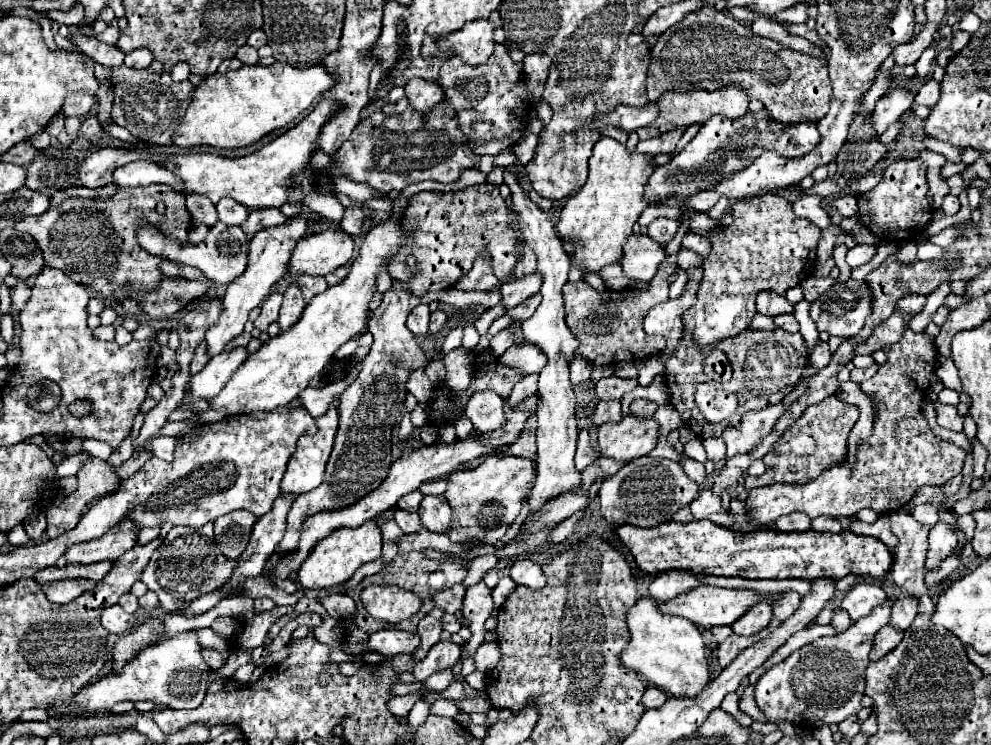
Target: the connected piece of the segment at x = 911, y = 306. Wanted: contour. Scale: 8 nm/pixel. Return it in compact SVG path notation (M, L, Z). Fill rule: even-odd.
M907 295L907 297L899 299L899 303L897 303L897 309L903 311L903 313L907 313L907 315L911 315L911 313L915 315L923 307L925 307L925 297L923 295Z

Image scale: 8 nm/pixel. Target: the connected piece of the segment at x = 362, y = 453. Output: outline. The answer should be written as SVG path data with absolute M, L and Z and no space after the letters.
M392 286L383 295L381 307L375 309L369 319L369 331L375 337L371 351L361 361L361 371L359 371L357 379L339 395L339 403L341 403L337 407L339 409L339 429L335 435L335 445L333 445L329 463L327 463L325 481L317 489L313 489L309 493L301 493L293 501L289 519L287 519L287 531L279 543L279 551L289 553L297 547L299 527L309 515L313 515L317 511L325 511L325 509L347 507L347 505L355 503L357 499L365 497L367 493L371 493L373 489L377 489L385 481L389 467L393 463L393 459L391 459L391 431L405 413L407 379L409 379L411 371L429 363L423 349L417 345L415 335L407 329L405 319L417 303L430 304L433 301L460 307L461 310L466 310L472 304L491 308L501 301L501 295L497 289L493 291L449 289L417 297L408 289L396 286Z

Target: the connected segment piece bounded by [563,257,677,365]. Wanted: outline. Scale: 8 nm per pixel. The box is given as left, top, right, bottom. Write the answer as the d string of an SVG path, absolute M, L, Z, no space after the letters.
M667 257L659 267L659 273L649 281L647 291L603 291L597 293L589 283L577 281L563 287L567 325L579 341L579 353L593 365L609 365L619 361L637 361L657 355L663 349L663 337L649 337L643 331L643 317L653 305L669 299L667 277L675 271L677 257Z

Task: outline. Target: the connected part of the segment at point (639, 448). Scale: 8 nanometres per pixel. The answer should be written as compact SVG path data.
M623 417L619 423L605 423L597 431L597 449L603 457L631 461L649 455L657 445L657 423L653 419Z

